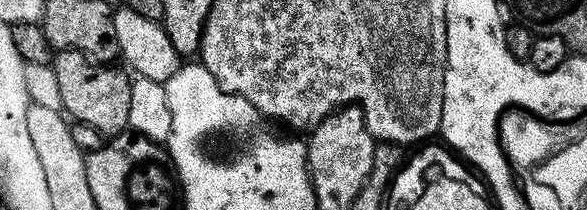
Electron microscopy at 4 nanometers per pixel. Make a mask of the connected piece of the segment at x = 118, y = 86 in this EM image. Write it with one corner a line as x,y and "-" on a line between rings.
57,51
51,64
58,81
63,111
78,123
91,125
106,137
121,134
129,127
131,79
113,65
98,65
78,51

